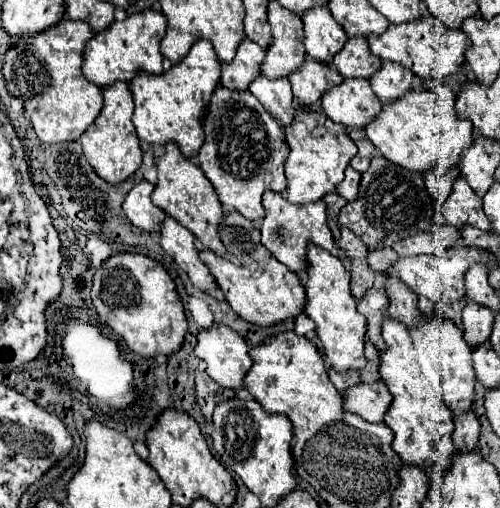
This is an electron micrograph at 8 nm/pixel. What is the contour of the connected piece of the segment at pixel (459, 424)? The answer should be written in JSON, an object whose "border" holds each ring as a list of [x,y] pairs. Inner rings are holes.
{"border":[[[465,412],[465,416],[455,418],[453,442],[459,452],[477,452],[479,450],[479,420],[475,412]]]}

